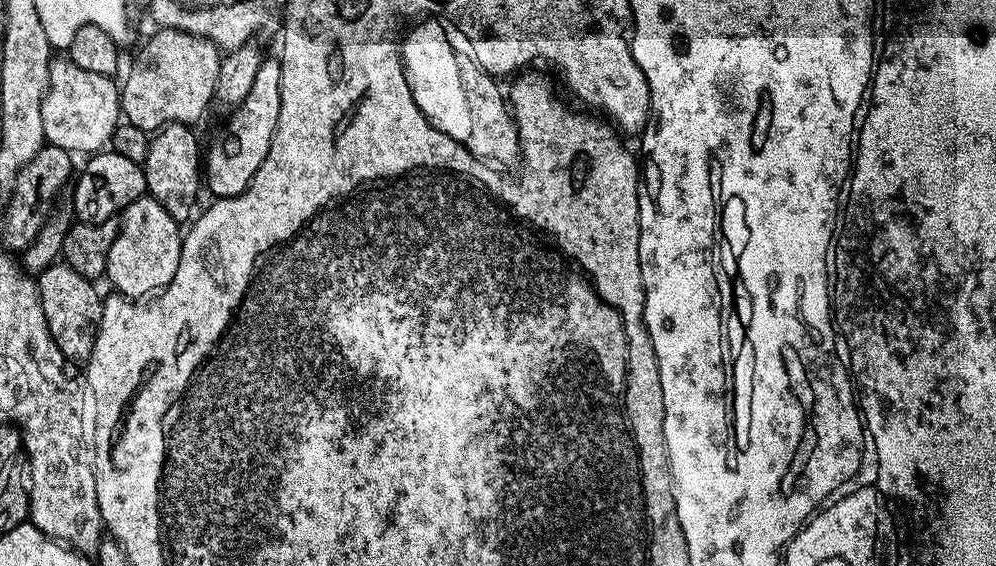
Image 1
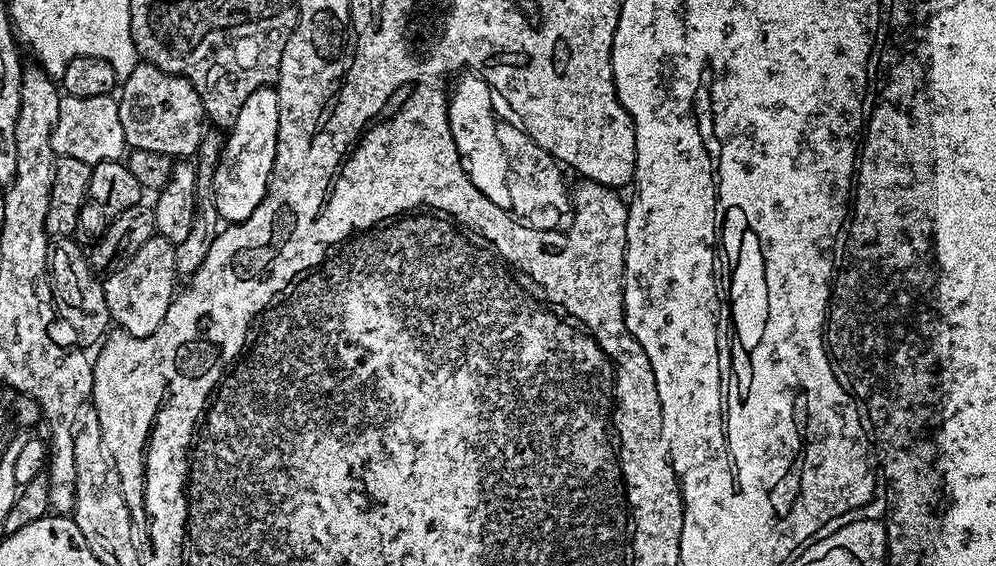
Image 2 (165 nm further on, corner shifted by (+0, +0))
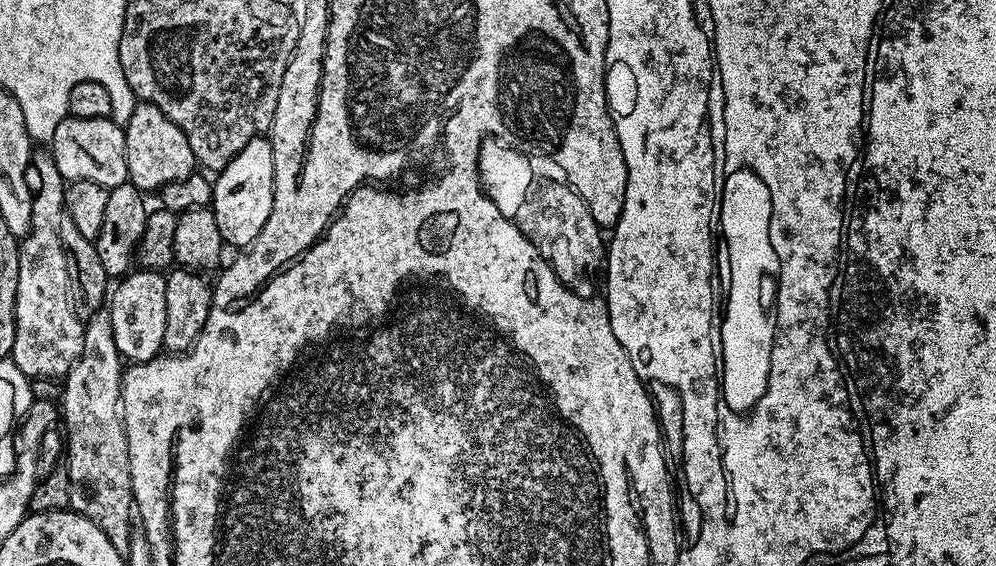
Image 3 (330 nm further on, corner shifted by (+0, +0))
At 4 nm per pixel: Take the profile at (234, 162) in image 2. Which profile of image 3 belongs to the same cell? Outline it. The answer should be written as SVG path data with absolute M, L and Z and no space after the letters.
M267 135L256 136L215 177L212 185L211 210L218 222L218 230L222 234L225 245L243 250L252 244L258 234L262 234L262 226L266 226L266 218L270 218L270 210L274 202L274 154Z

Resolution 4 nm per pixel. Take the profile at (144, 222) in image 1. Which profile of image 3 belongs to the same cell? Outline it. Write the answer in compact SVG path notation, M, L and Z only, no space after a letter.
M133 270L115 281L106 311L114 326L114 342L125 361L145 364L161 355L166 334L167 281L167 275L160 270Z

